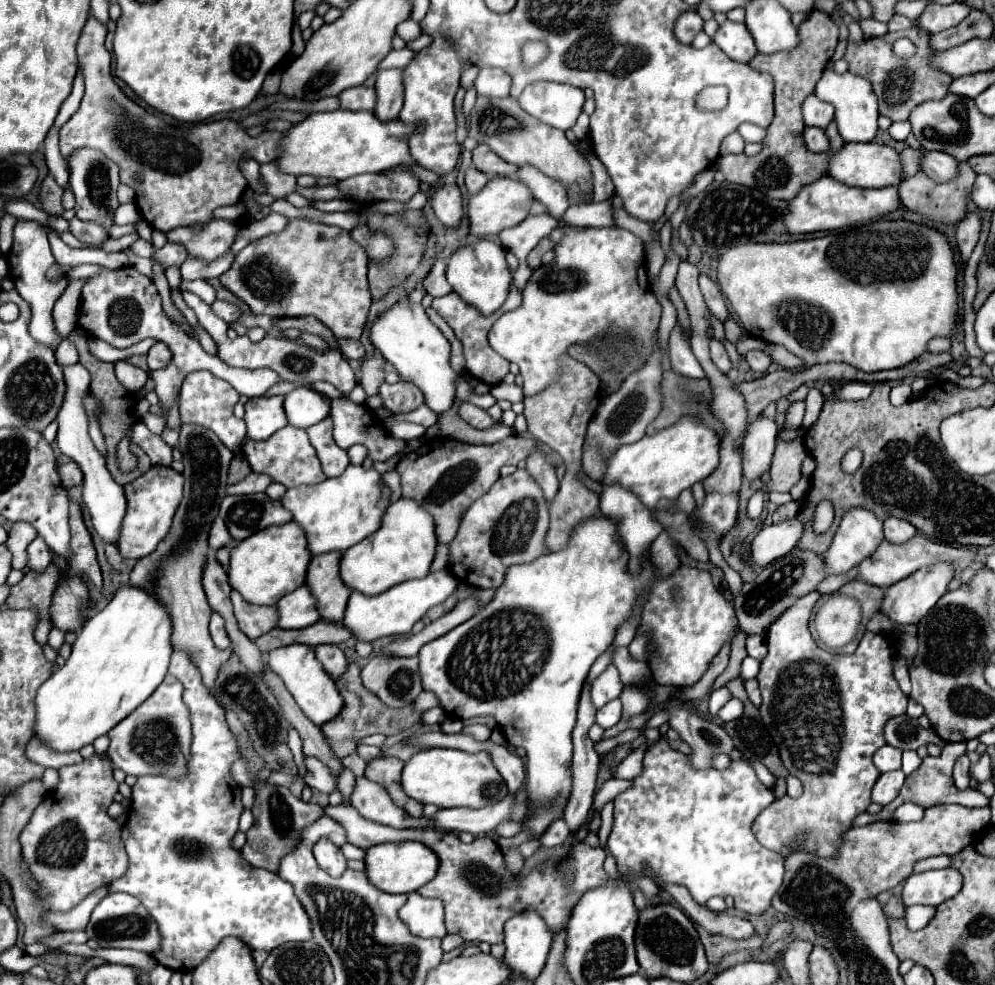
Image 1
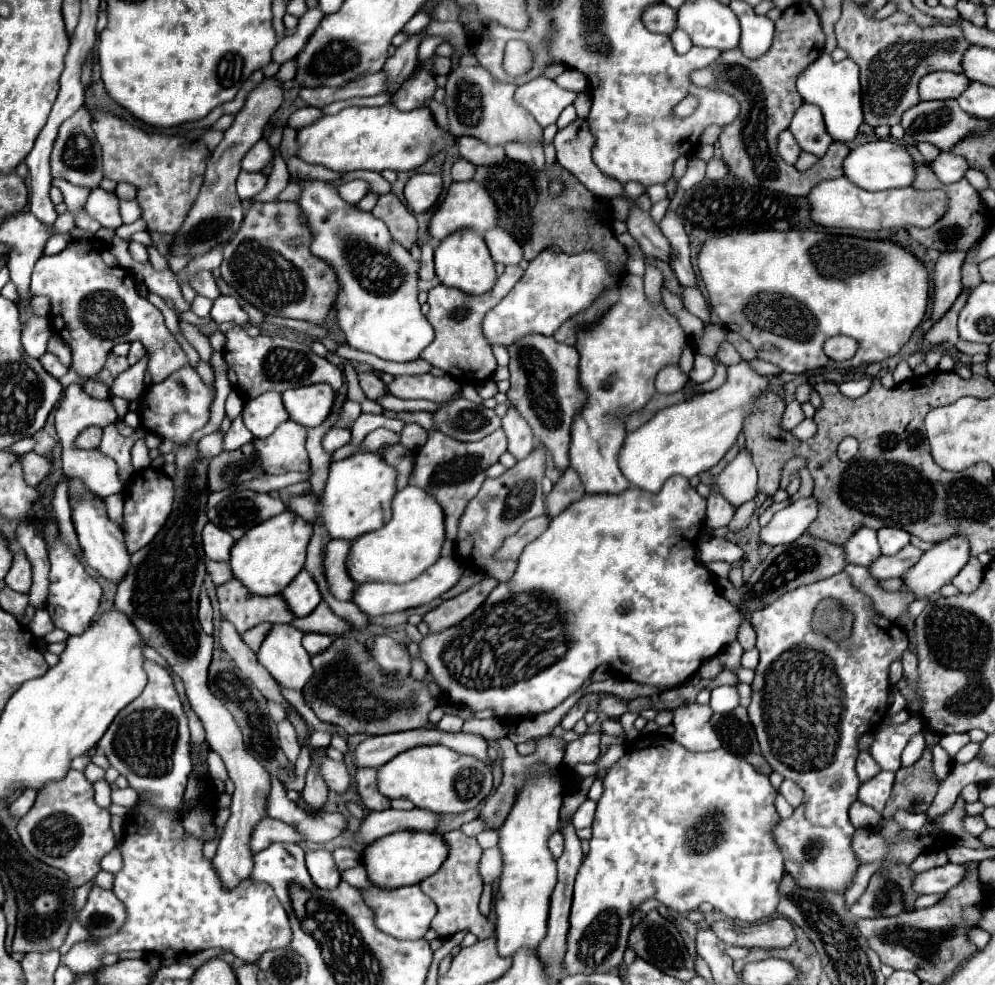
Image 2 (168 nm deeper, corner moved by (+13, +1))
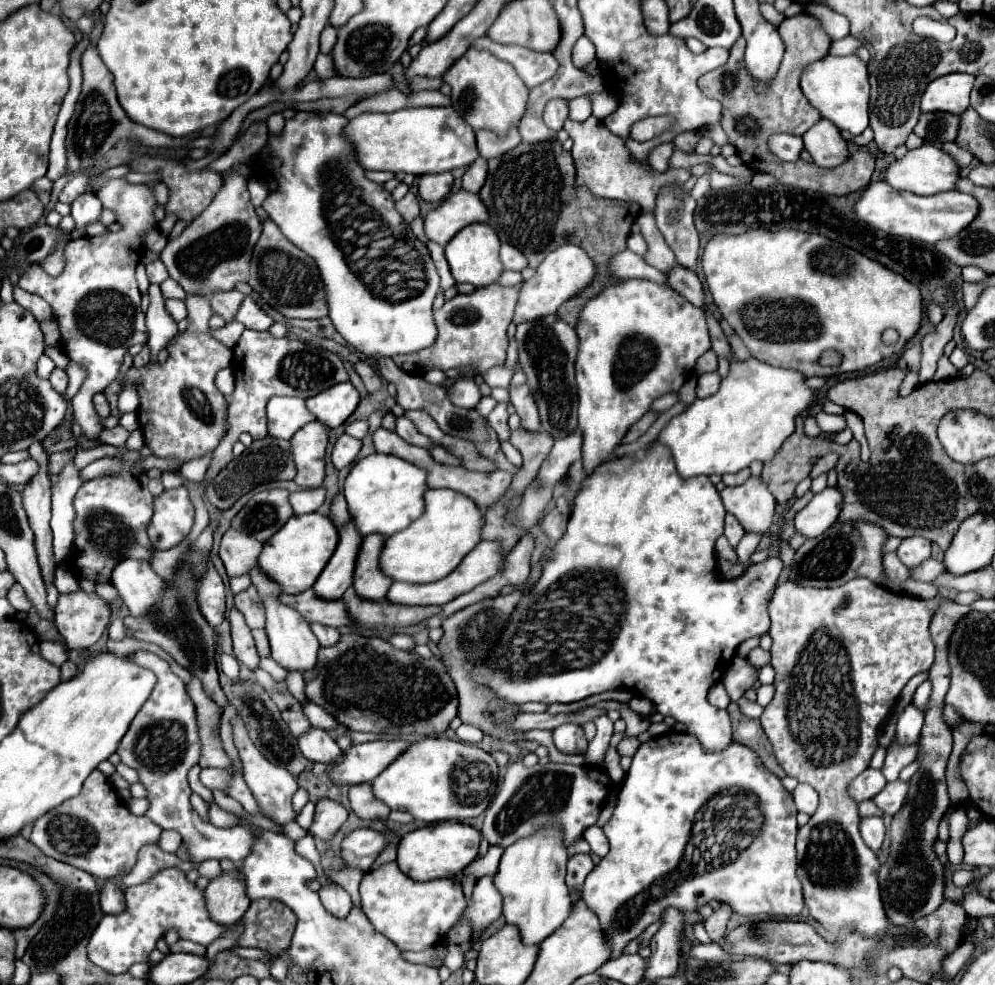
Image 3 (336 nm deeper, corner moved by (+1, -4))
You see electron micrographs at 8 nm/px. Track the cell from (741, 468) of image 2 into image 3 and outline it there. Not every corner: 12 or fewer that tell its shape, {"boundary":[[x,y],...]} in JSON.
{"boundary":[[752,475],[720,497],[746,531],[766,533],[776,501]]}

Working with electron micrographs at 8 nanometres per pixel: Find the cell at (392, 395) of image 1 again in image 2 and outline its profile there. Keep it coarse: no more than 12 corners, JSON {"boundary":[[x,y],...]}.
{"boundary":[[358,372],[366,398],[376,400],[384,382],[374,372]]}

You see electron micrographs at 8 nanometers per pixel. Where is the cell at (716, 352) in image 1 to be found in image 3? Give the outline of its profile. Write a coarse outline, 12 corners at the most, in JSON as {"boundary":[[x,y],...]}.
{"boundary":[[716,371],[698,377],[696,395],[710,397],[720,387]]}

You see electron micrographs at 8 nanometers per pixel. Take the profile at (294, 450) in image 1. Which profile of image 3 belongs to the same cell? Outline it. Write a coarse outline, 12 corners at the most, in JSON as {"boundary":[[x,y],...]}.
{"boundary":[[312,421],[292,443],[296,485],[320,487],[328,427]]}

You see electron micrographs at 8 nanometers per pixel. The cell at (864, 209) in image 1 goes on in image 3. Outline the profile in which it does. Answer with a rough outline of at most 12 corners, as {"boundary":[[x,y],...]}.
{"boundary":[[870,183],[854,219],[936,243],[962,231],[978,201],[960,191],[920,197]]}

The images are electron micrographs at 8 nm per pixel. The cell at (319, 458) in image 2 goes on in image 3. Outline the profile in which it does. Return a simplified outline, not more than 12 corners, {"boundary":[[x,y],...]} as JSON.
{"boundary":[[344,495],[332,499],[330,519],[338,531],[350,519]]}

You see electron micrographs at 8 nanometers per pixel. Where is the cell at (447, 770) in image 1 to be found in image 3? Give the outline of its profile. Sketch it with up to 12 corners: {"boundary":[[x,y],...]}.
{"boundary":[[428,737],[372,781],[390,809],[434,823],[478,817],[498,765]]}

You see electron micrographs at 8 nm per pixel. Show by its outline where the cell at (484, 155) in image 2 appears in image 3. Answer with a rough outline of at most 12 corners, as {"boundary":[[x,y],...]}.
{"boundary":[[516,127],[500,139],[492,131],[478,131],[476,145],[484,159],[504,155],[520,143]]}

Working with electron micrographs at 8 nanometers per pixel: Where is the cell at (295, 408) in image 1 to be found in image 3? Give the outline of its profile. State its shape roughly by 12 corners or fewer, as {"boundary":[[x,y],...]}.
{"boundary":[[338,383],[306,399],[326,427],[340,427],[360,395]]}

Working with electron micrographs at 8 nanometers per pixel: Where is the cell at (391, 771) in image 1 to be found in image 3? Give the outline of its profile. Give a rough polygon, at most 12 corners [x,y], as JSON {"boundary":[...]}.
{"boundary":[[370,783],[350,787],[350,805],[360,819],[382,819],[390,807],[378,801]]}

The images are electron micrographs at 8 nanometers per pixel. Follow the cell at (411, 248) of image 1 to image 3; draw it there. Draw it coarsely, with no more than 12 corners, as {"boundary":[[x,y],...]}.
{"boundary":[[406,193],[398,203],[396,211],[410,227],[420,215],[418,197]]}

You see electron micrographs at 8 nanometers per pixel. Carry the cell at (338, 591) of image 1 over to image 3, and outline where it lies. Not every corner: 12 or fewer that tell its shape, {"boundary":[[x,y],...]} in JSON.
{"boundary":[[382,535],[358,549],[352,587],[362,599],[382,601],[392,579],[378,567]]}

